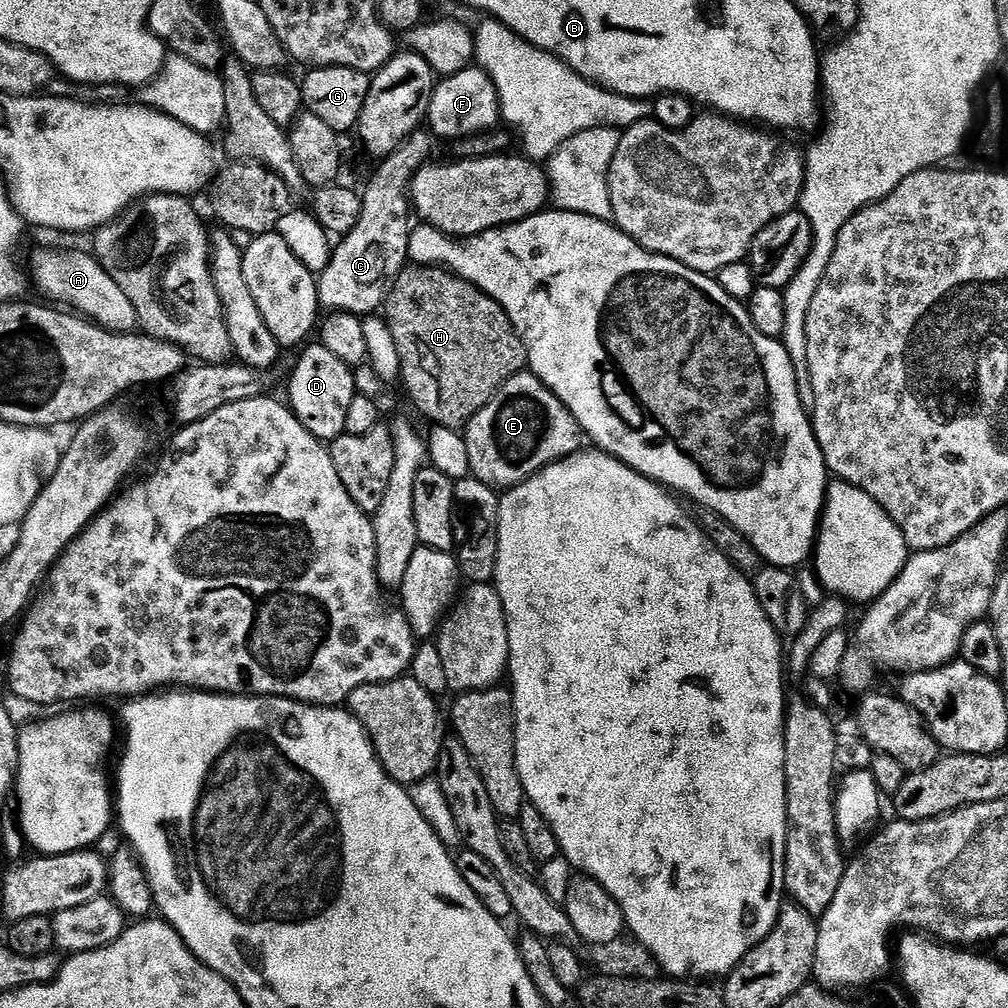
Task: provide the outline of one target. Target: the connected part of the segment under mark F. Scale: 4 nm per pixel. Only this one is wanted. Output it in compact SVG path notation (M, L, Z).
M471 66L460 73L443 77L435 85L426 115L426 124L433 137L445 136L448 140L456 140L459 136L472 138L477 134L487 133L495 129L492 127L496 123L499 125L501 120L498 90L479 66Z

